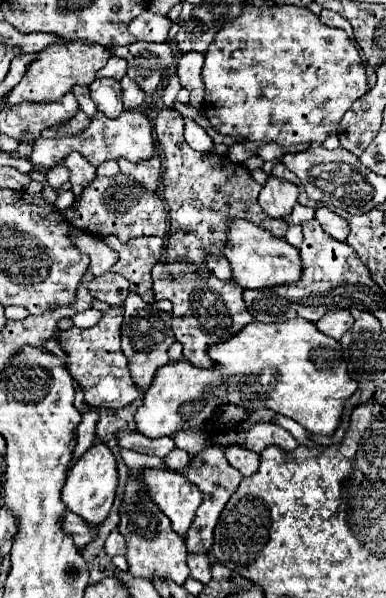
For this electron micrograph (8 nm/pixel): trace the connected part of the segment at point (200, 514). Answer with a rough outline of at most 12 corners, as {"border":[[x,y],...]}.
{"border":[[208,445],[186,477],[202,491],[186,541],[188,553],[212,547],[212,533],[242,473],[224,449]]}

